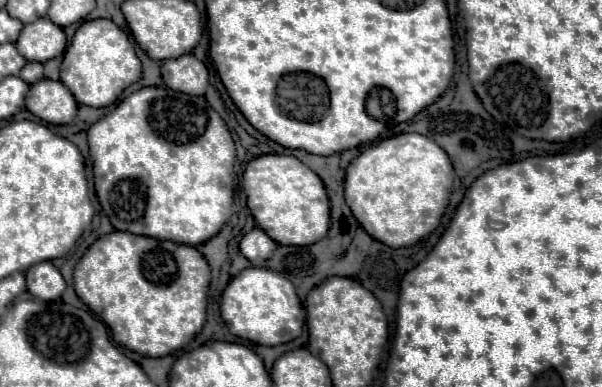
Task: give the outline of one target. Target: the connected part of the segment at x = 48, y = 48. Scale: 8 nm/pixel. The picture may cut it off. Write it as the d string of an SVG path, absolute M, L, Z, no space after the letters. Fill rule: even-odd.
M39 18L29 26L23 26L17 40L19 54L29 62L47 62L65 52L65 32L61 26L49 22L49 18Z

